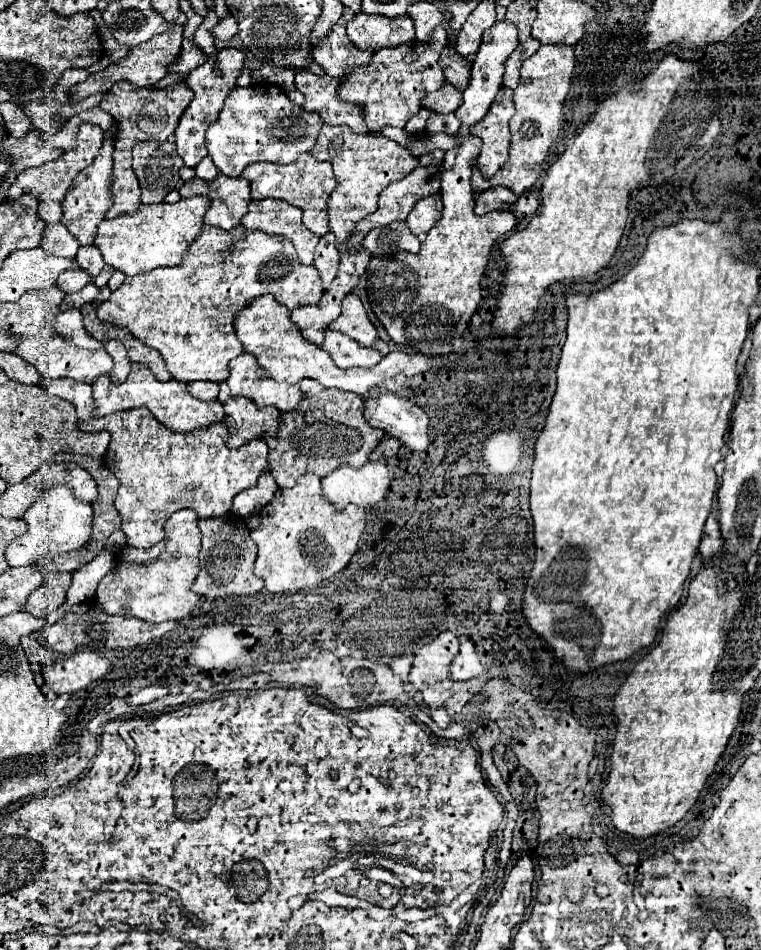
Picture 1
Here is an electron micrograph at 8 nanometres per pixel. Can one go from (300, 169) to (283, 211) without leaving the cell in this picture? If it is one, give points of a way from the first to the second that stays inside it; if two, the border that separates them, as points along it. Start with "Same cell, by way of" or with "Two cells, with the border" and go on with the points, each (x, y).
Two cells, with the border (252, 200), (276, 198), (297, 206), (297, 208), (303, 211), (303, 224), (319, 237)

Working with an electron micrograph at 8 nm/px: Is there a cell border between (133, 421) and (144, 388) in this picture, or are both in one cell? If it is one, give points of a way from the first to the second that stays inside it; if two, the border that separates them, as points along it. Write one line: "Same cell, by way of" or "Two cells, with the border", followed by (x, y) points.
Two cells, with the border (107, 416), (113, 415), (115, 412), (132, 411), (133, 408), (145, 407), (150, 410), (150, 415), (153, 415), (153, 418), (162, 424)

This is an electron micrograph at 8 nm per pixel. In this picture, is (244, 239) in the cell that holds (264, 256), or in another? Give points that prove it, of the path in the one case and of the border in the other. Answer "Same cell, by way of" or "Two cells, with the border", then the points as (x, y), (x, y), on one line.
Same cell, by way of (253, 245)

